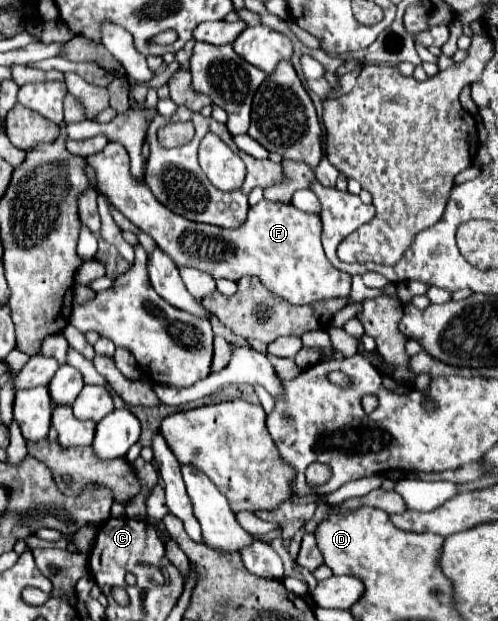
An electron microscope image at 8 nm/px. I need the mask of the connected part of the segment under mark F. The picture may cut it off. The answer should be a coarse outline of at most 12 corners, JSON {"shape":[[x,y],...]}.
{"shape":[[122,144],[98,186],[178,266],[260,276],[292,304],[350,294],[320,218],[260,200],[236,230],[170,212]]}

